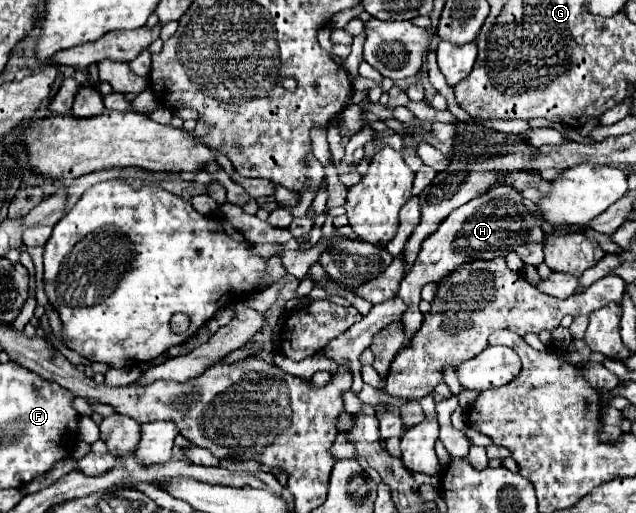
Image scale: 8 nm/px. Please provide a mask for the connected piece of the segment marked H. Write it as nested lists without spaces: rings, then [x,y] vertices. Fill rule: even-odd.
[[[496,184],[492,188],[492,194],[478,196],[464,206],[450,212],[450,216],[438,226],[434,234],[430,234],[424,240],[424,246],[412,266],[412,270],[402,280],[398,296],[408,302],[408,314],[404,314],[402,324],[406,330],[406,342],[412,340],[414,332],[422,326],[422,314],[418,310],[420,302],[420,290],[428,282],[440,282],[444,276],[456,272],[466,262],[474,260],[492,260],[496,256],[504,258],[506,252],[514,250],[520,242],[540,242],[544,238],[544,232],[540,228],[540,220],[536,216],[526,214],[526,206],[522,204],[522,194],[514,186],[502,186]]]

